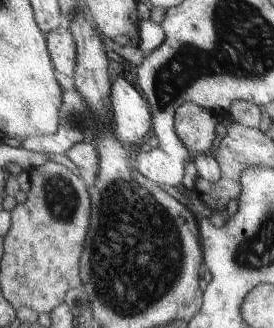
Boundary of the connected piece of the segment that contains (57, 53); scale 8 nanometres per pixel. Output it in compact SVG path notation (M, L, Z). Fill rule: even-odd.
M68 25L60 26L47 34L47 45L55 69L72 78L77 67L78 47Z

